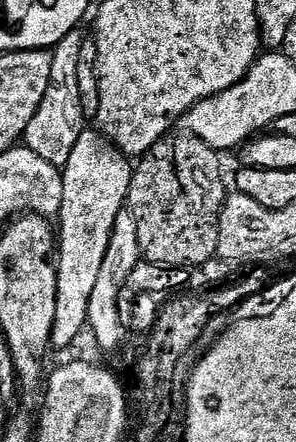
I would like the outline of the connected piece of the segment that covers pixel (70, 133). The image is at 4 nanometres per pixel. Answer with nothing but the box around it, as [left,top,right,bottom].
[25,29,85,169]

